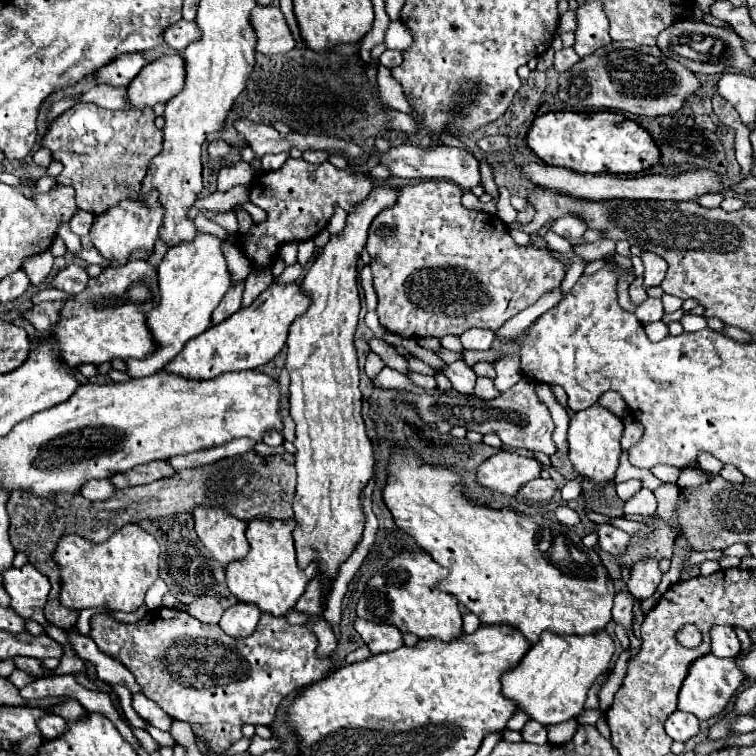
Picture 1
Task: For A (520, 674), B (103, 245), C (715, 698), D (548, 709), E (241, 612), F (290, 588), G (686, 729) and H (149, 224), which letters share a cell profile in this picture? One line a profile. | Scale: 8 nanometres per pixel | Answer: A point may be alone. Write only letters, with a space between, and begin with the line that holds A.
A D
B H
C
E
F
G

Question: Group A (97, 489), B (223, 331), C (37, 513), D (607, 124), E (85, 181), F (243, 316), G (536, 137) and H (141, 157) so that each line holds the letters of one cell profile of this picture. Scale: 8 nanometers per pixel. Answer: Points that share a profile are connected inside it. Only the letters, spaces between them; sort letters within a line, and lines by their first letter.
A
B F
C
D G
E H

